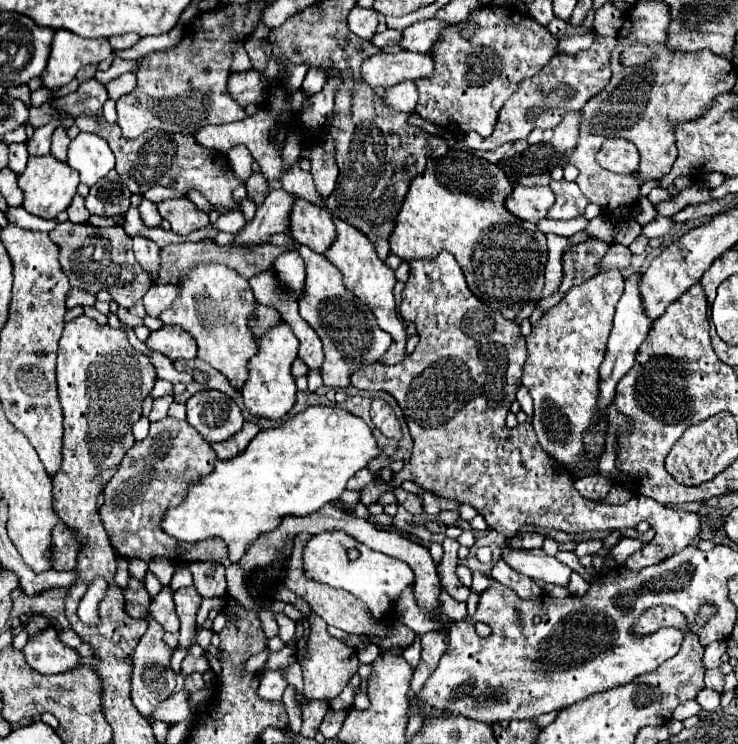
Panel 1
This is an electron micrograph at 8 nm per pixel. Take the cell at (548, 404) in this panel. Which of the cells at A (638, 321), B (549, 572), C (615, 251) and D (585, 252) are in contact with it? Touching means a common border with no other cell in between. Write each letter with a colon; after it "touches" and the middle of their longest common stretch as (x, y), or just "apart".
A: touches (605, 349)
B: apart
C: touches (610, 269)
D: touches (582, 282)

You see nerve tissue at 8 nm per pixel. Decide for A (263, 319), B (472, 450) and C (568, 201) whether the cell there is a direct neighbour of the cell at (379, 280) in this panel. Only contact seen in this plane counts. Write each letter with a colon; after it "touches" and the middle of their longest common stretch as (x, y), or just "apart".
A: apart
B: touches (394, 363)
C: apart

